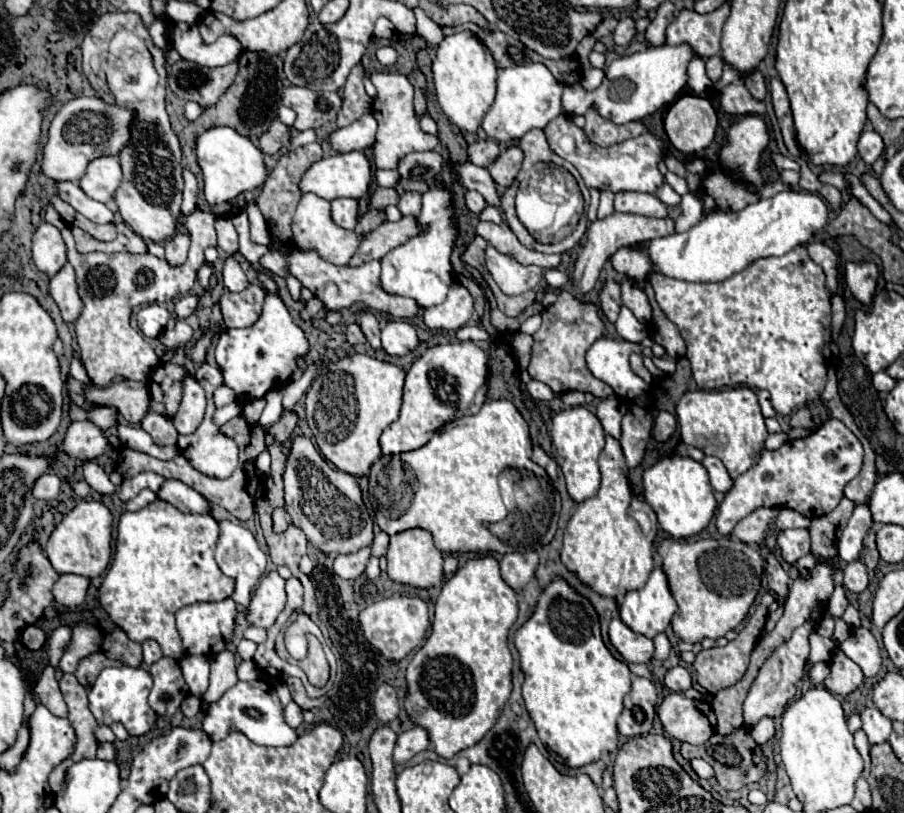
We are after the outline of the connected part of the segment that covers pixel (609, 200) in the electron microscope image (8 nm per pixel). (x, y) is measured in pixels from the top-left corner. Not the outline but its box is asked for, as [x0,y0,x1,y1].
[599,190,615,218]

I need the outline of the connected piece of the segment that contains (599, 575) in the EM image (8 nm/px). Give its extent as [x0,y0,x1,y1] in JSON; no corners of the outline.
[561,436,657,598]

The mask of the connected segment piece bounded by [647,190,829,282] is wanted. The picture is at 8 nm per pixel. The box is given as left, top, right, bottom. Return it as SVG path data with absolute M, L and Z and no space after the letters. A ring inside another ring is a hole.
M803 190L779 192L773 198L765 198L757 204L749 204L745 210L733 212L733 214L713 212L683 234L671 234L671 236L655 238L653 242L647 242L649 256L653 262L651 272L661 272L665 276L687 280L687 282L721 282L729 278L731 274L743 270L745 266L749 266L749 262L757 258L783 256L789 250L793 250L797 244L807 244L809 238L827 224L827 216L829 216L829 208L823 202L823 198L811 192L803 192Z

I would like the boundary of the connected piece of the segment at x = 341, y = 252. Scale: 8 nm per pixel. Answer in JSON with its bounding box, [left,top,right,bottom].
[291,194,359,264]

